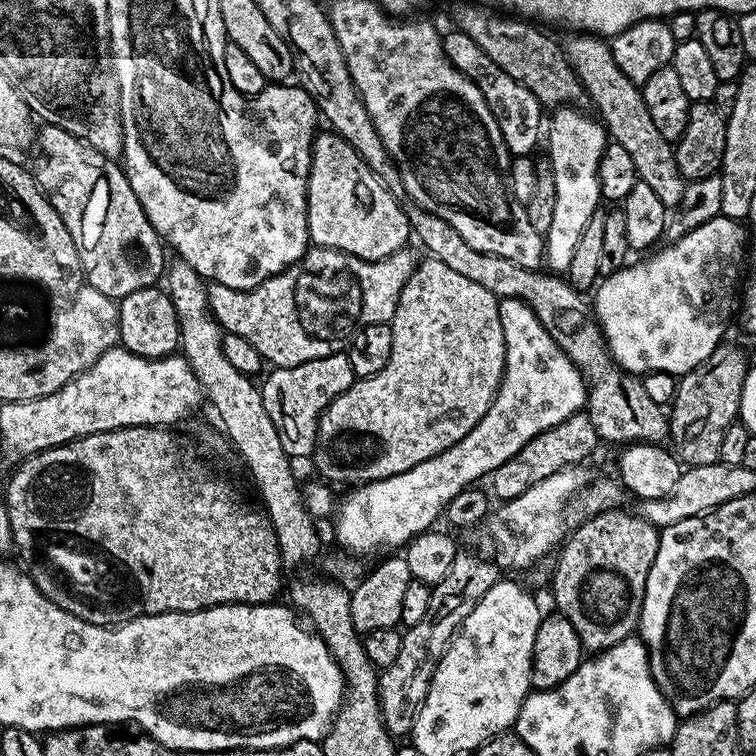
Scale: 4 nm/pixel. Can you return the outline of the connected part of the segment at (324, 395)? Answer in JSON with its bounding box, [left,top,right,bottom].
[262,351,354,458]

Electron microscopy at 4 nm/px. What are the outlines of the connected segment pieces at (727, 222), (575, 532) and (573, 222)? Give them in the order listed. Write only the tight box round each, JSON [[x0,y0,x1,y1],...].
[[594,216,748,378],[552,510,660,653],[543,106,610,274]]

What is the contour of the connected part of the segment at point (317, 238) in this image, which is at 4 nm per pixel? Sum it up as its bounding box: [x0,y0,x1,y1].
[308,130,410,260]

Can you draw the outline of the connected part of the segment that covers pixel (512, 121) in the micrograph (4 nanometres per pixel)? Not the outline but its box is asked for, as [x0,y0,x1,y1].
[442,30,542,157]

